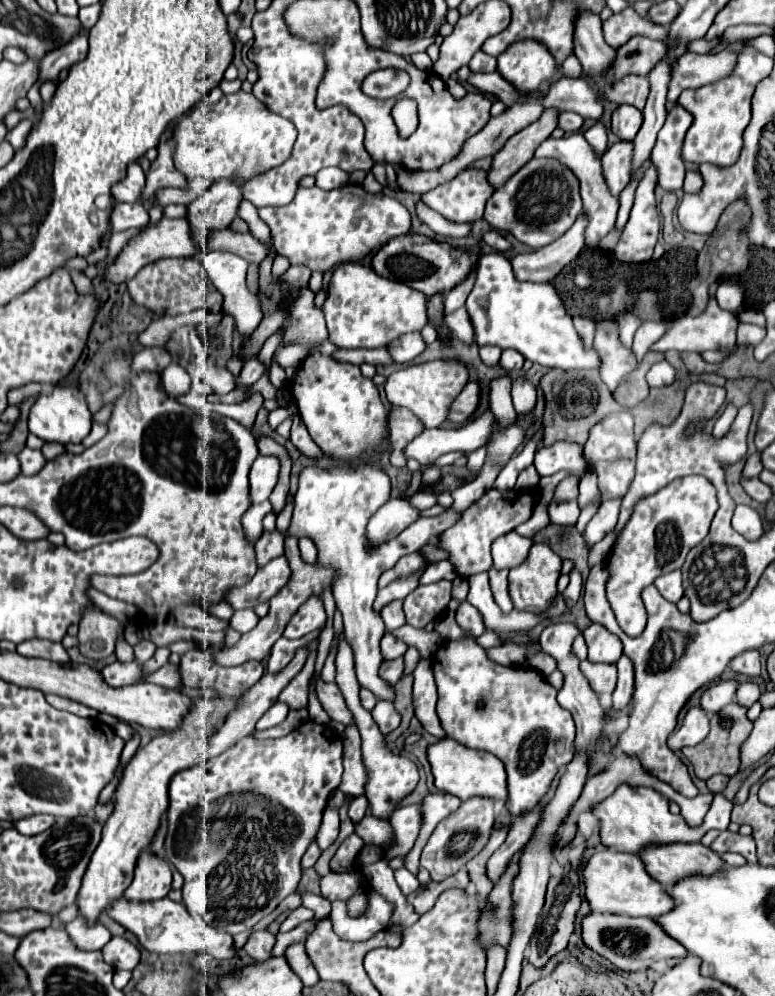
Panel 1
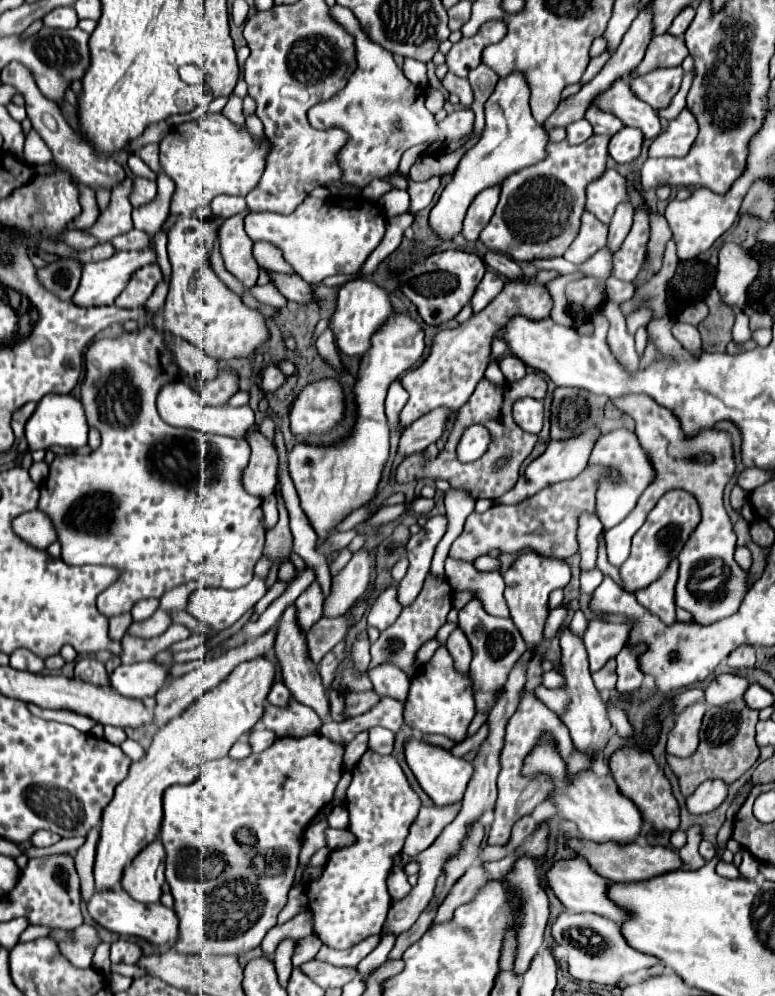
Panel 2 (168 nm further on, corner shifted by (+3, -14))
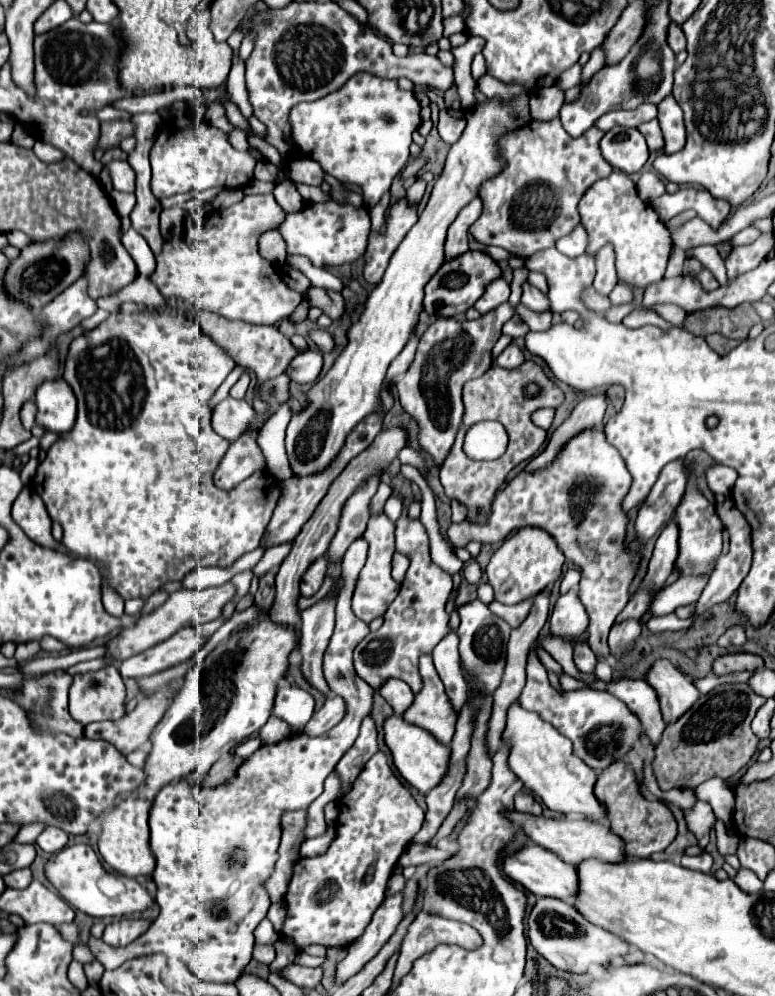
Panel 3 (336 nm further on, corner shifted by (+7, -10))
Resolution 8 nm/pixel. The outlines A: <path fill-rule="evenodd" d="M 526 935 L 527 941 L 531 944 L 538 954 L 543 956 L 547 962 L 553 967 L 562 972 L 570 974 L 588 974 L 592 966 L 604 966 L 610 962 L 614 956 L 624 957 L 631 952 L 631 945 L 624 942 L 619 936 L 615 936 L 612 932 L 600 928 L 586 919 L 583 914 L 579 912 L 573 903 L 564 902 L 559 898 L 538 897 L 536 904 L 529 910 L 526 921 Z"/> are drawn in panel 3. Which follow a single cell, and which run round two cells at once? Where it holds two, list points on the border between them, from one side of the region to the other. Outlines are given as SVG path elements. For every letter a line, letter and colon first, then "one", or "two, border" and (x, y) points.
A: one

